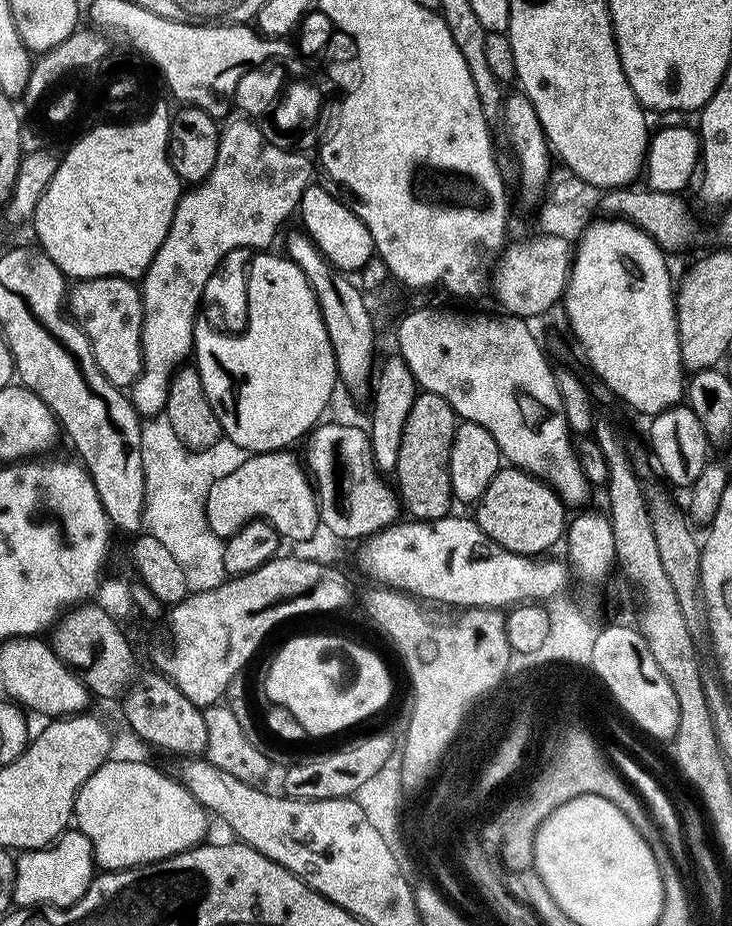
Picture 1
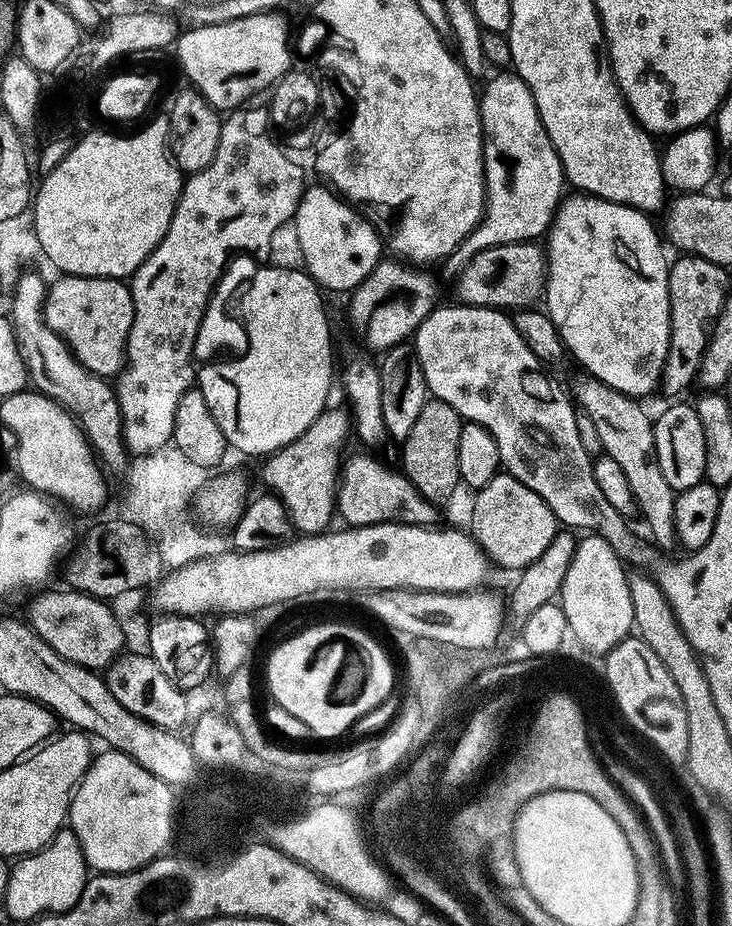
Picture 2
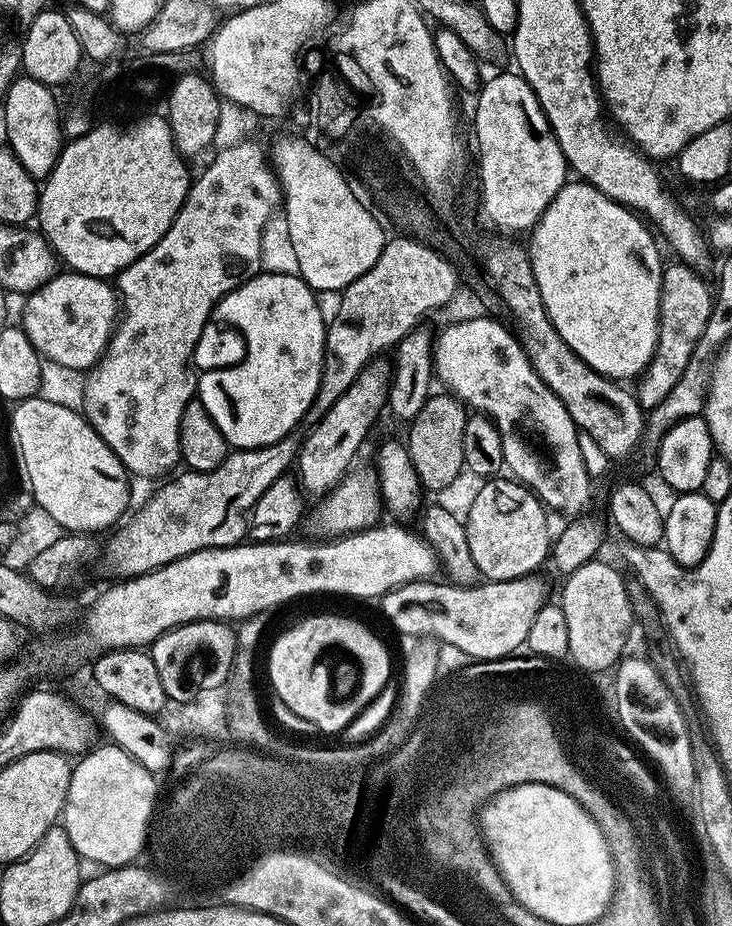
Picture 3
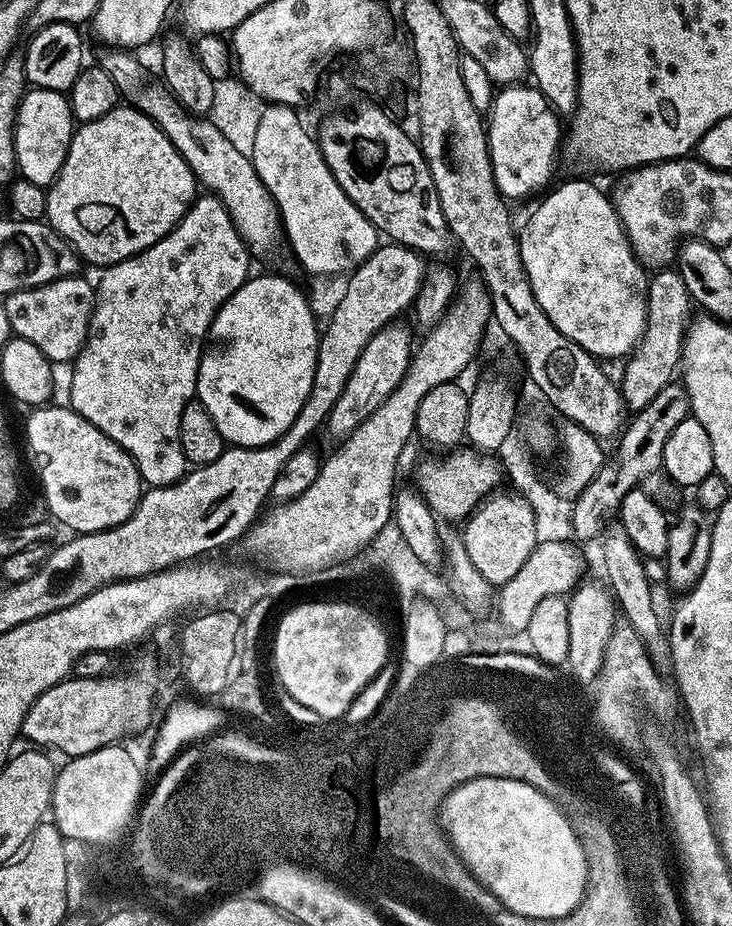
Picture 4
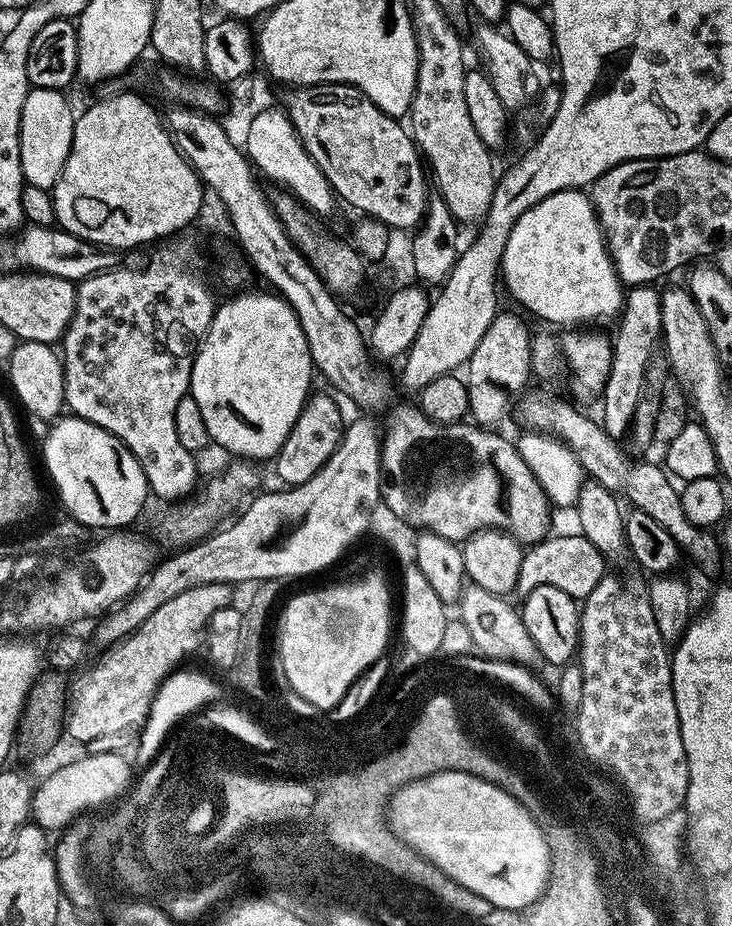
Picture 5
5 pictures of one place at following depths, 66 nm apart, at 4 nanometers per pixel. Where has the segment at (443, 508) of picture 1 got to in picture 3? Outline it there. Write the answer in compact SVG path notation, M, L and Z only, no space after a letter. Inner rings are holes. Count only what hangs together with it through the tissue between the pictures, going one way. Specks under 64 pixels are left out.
M432 394L422 412L410 424L406 443L408 453L414 462L421 485L432 492L444 492L456 484L460 475L465 475L464 443L466 426L470 419L469 409L451 394Z

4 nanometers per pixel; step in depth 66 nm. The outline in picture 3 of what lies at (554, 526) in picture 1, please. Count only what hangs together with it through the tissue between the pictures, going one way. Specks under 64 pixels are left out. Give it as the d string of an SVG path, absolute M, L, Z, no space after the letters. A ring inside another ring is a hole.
M492 478L488 484L472 500L466 515L466 527L468 529L468 541L470 551L477 563L477 570L485 581L494 583L508 583L514 579L522 579L539 573L539 568L549 563L553 543L547 534L547 518L549 511L531 489L517 482L515 479Z

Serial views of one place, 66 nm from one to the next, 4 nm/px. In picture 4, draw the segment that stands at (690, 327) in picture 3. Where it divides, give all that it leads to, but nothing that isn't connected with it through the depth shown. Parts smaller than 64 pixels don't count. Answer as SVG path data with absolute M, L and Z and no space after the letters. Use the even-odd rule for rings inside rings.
M657 271L648 286L648 325L644 337L623 365L622 391L624 406L629 413L645 412L650 402L654 402L654 398L658 398L673 383L675 376L672 375L675 372L677 375L684 358L684 337L688 334L693 316L692 296L686 290L686 282L682 282L679 271Z

